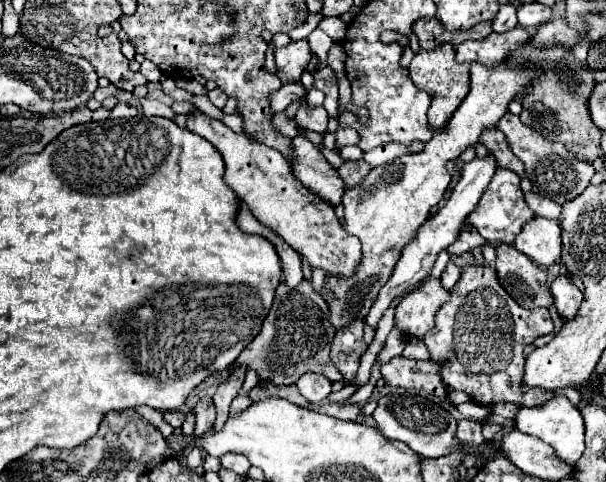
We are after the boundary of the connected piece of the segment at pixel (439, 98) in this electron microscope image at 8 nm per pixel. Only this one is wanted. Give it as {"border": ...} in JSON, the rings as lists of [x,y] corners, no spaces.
{"border":[[[442,44],[434,50],[418,50],[418,54],[414,56],[414,60],[410,62],[408,70],[410,70],[410,78],[412,82],[428,92],[432,96],[432,104],[428,110],[428,122],[430,126],[444,126],[444,122],[448,120],[448,114],[452,114],[452,110],[456,110],[456,106],[460,106],[460,102],[464,100],[464,94],[468,94],[468,68],[470,64],[458,64],[456,62],[456,52],[452,44]]]}

